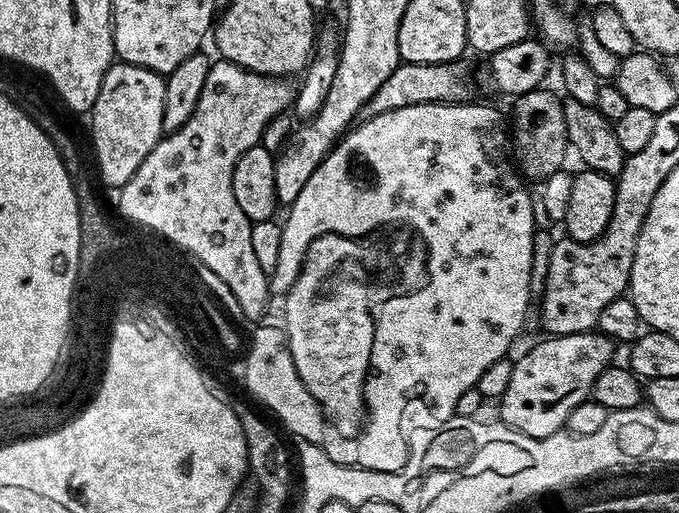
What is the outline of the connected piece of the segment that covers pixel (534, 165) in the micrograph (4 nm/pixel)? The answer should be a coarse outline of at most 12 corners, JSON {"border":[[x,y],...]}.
{"border":[[560,96],[515,97],[512,156],[530,182],[563,169],[568,138]]}

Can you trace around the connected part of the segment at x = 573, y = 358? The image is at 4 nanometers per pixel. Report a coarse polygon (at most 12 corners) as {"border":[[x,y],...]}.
{"border":[[591,331],[548,336],[513,363],[504,425],[539,440],[567,425],[613,363]]}

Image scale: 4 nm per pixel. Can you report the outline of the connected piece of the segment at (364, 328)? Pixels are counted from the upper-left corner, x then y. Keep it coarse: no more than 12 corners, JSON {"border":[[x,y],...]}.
{"border":[[315,243],[285,335],[333,431],[363,429],[375,319],[358,246]]}

